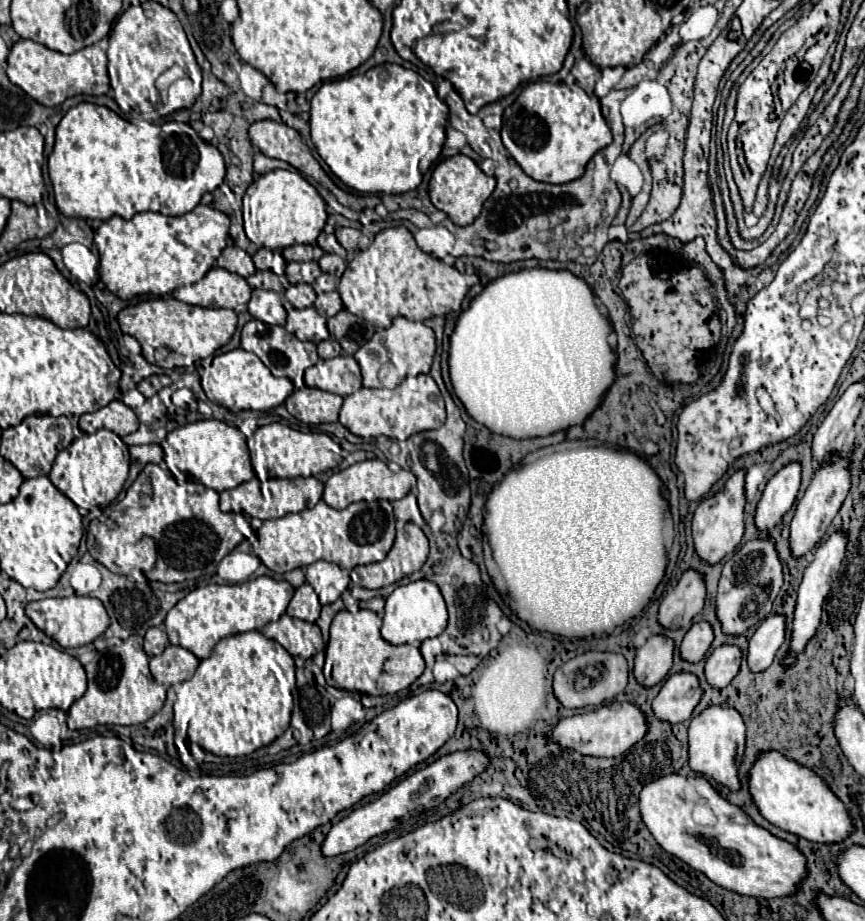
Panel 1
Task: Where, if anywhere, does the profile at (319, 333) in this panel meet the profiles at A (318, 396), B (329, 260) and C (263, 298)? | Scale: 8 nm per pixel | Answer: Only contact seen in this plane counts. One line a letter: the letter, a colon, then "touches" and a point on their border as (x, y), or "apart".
A: apart
B: apart
C: touches (286, 316)

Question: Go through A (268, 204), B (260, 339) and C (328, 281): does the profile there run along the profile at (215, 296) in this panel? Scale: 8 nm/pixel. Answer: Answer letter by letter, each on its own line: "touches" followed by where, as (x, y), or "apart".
A: apart
B: apart
C: apart

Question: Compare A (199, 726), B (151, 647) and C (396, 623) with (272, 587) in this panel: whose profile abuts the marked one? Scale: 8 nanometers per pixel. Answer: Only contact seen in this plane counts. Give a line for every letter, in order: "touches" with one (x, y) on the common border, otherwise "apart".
A: touches (227, 636)
B: touches (167, 634)
C: apart

